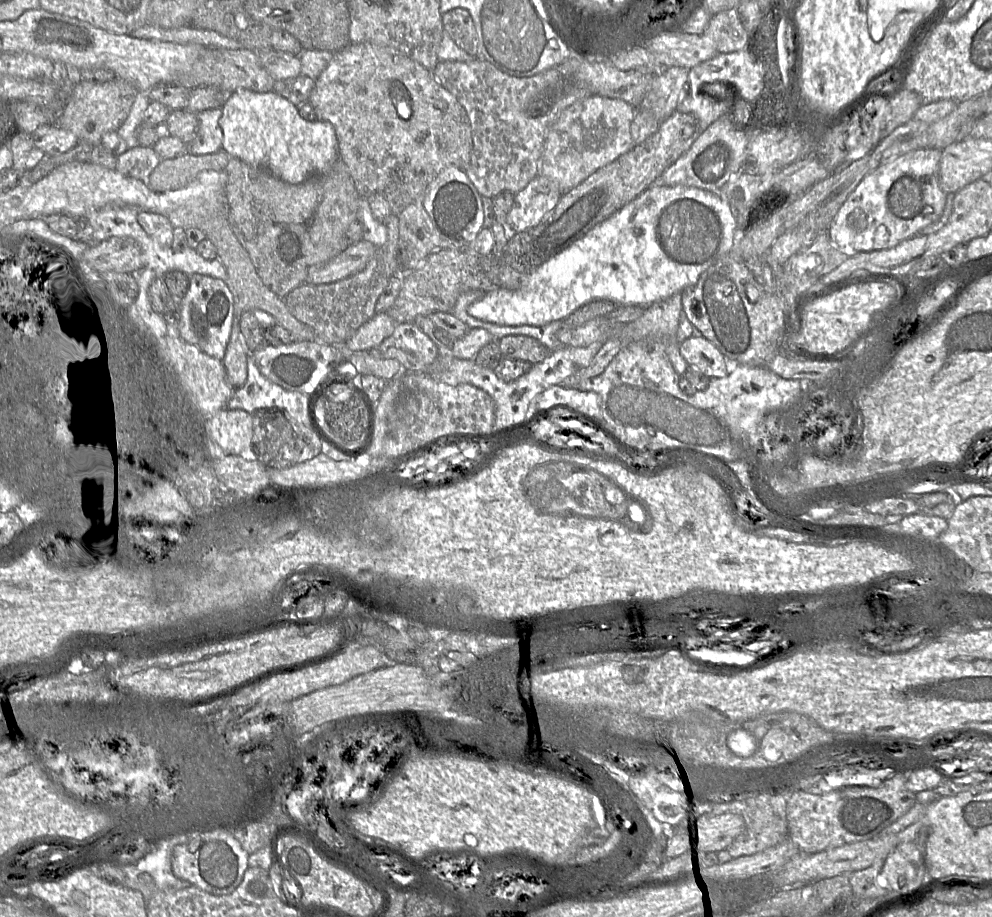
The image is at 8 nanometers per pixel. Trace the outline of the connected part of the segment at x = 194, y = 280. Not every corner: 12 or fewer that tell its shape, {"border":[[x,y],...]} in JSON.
{"border":[[187,276],[167,333],[222,360],[234,320],[224,280]]}

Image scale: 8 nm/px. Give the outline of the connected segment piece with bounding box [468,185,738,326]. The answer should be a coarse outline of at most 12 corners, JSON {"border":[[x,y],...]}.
{"border":[[651,185],[476,318],[650,305],[732,251],[717,192]]}

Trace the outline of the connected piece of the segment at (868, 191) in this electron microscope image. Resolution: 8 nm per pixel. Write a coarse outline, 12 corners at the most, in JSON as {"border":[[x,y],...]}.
{"border":[[941,150],[866,175],[832,245],[882,250],[937,223]]}

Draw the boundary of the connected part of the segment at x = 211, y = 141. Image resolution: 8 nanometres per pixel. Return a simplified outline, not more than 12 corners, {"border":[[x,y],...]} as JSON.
{"border":[[221,108],[196,116],[199,130],[188,152],[222,151]]}

